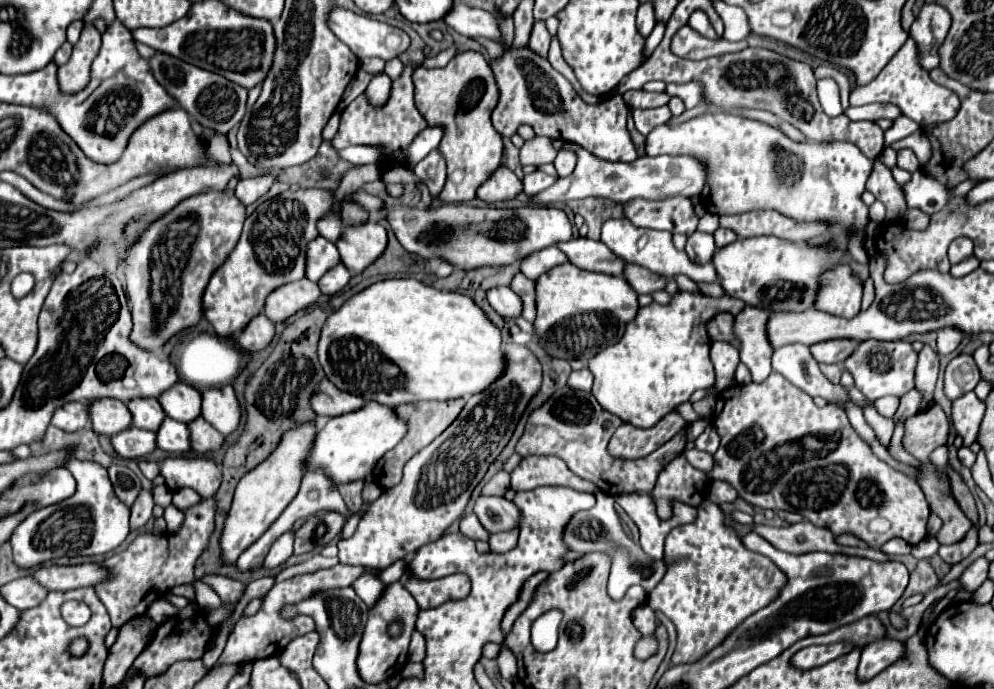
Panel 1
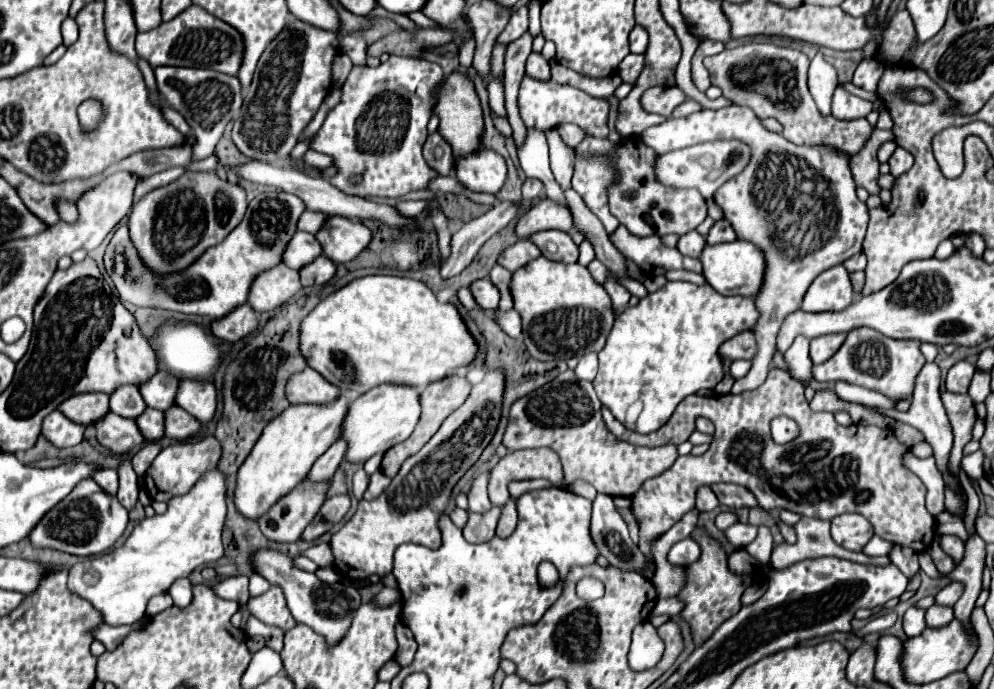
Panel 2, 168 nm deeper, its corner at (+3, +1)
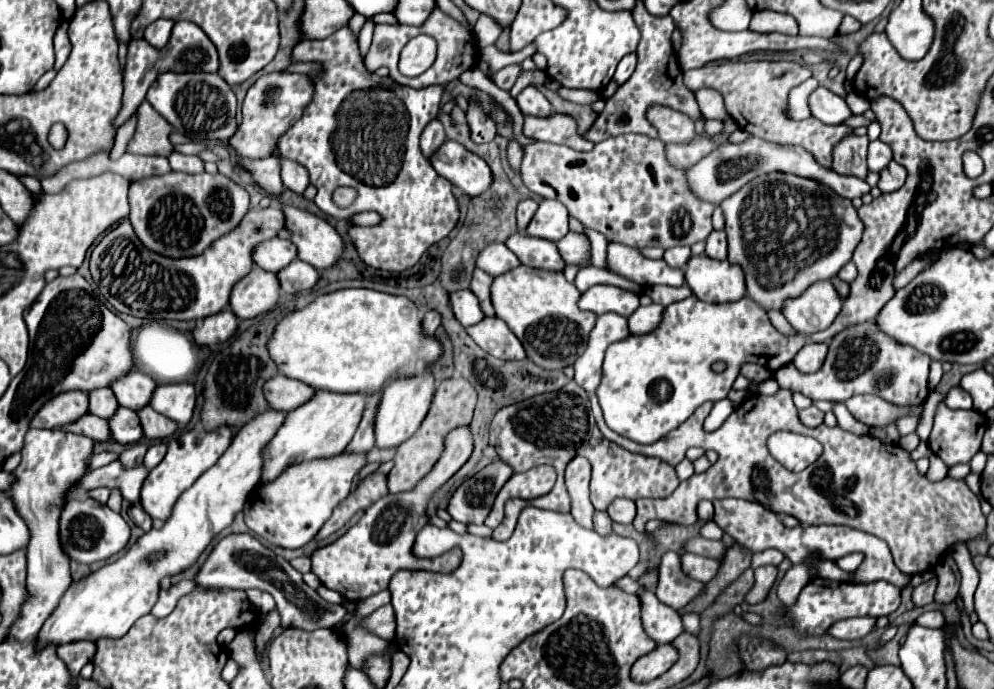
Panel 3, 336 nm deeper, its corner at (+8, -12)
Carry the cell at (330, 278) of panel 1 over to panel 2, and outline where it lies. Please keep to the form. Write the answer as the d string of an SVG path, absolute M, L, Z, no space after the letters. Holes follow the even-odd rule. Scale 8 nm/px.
M320 254L316 260L306 264L304 268L300 268L298 274L300 274L302 286L322 286L336 274L336 266L332 260L328 260L324 254Z

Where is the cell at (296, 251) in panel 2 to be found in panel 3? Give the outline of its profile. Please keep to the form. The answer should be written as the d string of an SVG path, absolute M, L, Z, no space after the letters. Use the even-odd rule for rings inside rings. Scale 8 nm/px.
M279 237L265 241L263 245L257 245L255 253L253 253L255 265L265 271L271 271L271 273L279 273L295 259L297 259L295 245L287 239L279 239Z

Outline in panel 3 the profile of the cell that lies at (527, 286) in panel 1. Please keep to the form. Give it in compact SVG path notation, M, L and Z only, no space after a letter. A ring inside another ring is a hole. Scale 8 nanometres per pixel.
M475 269L473 281L471 281L471 291L479 297L481 309L487 317L495 317L495 309L491 305L491 283L493 283L493 279L487 273L483 273L481 269Z

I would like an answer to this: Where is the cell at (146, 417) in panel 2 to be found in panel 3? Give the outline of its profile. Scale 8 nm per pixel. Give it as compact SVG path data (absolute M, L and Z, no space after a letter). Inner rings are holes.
M119 407L119 413L115 413L115 417L111 417L111 433L113 439L121 445L135 445L143 439L143 427L141 421L137 417L135 411Z

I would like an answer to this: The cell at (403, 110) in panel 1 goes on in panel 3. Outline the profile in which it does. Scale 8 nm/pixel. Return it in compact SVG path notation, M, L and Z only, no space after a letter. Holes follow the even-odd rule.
M343 27L343 31L333 33L327 39L319 41L301 41L299 47L293 49L295 61L321 61L325 67L323 77L313 77L315 81L315 97L311 105L305 109L301 121L297 121L279 141L279 153L287 159L295 159L301 163L311 177L311 183L317 187L315 205L331 215L331 217L353 217L363 211L377 211L383 221L375 226L351 226L348 230L349 237L353 239L357 251L361 253L361 259L375 267L385 271L405 271L413 267L419 257L427 251L429 245L437 243L439 239L447 237L449 231L455 227L459 219L457 201L451 193L451 183L441 183L437 171L433 165L421 155L419 149L419 137L429 121L433 121L439 113L441 105L441 85L429 85L423 89L413 89L399 85L391 77L379 77L365 69L357 41L349 27ZM335 187L355 187L357 199L351 207L339 209L331 195Z

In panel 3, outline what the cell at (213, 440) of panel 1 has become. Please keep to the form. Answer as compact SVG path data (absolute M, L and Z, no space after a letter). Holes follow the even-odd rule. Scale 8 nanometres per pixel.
M147 407L143 411L137 413L139 419L141 419L141 425L143 425L143 433L149 441L163 441L167 437L171 437L179 425L167 417L163 417L161 413L157 413L153 407Z

